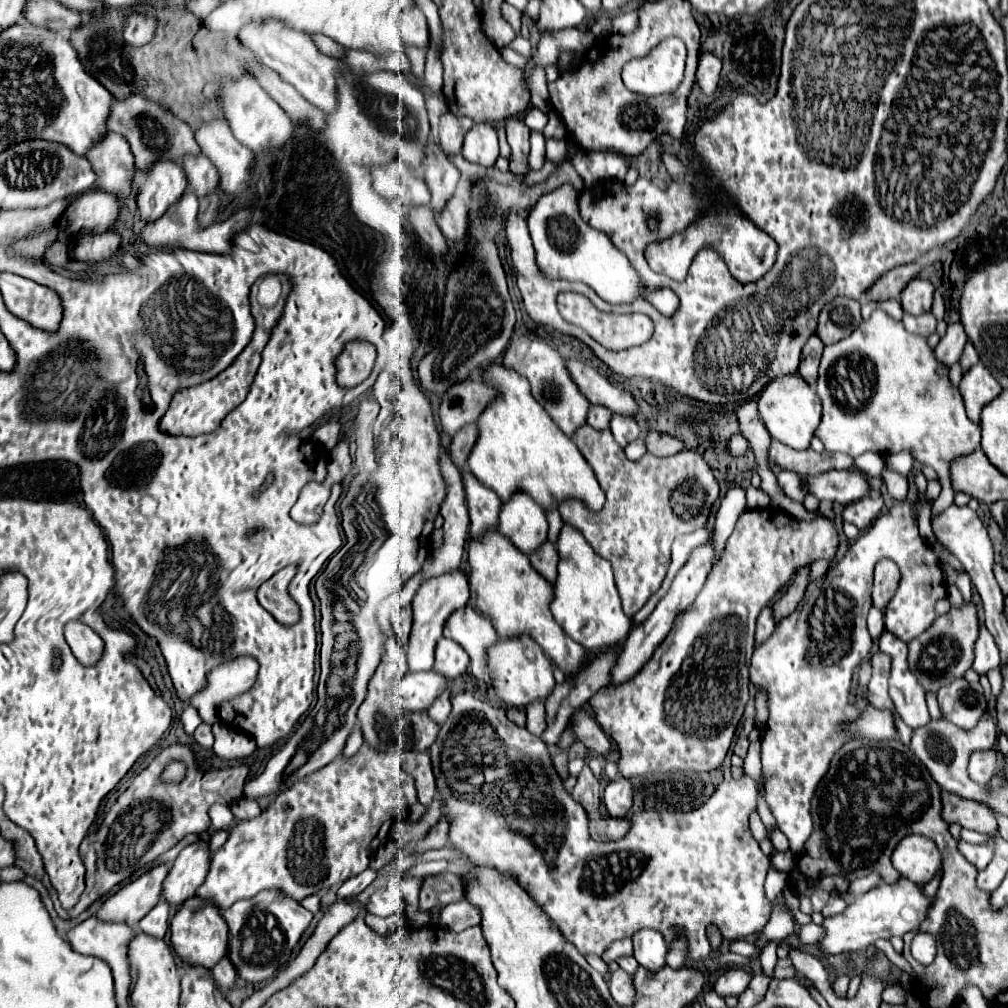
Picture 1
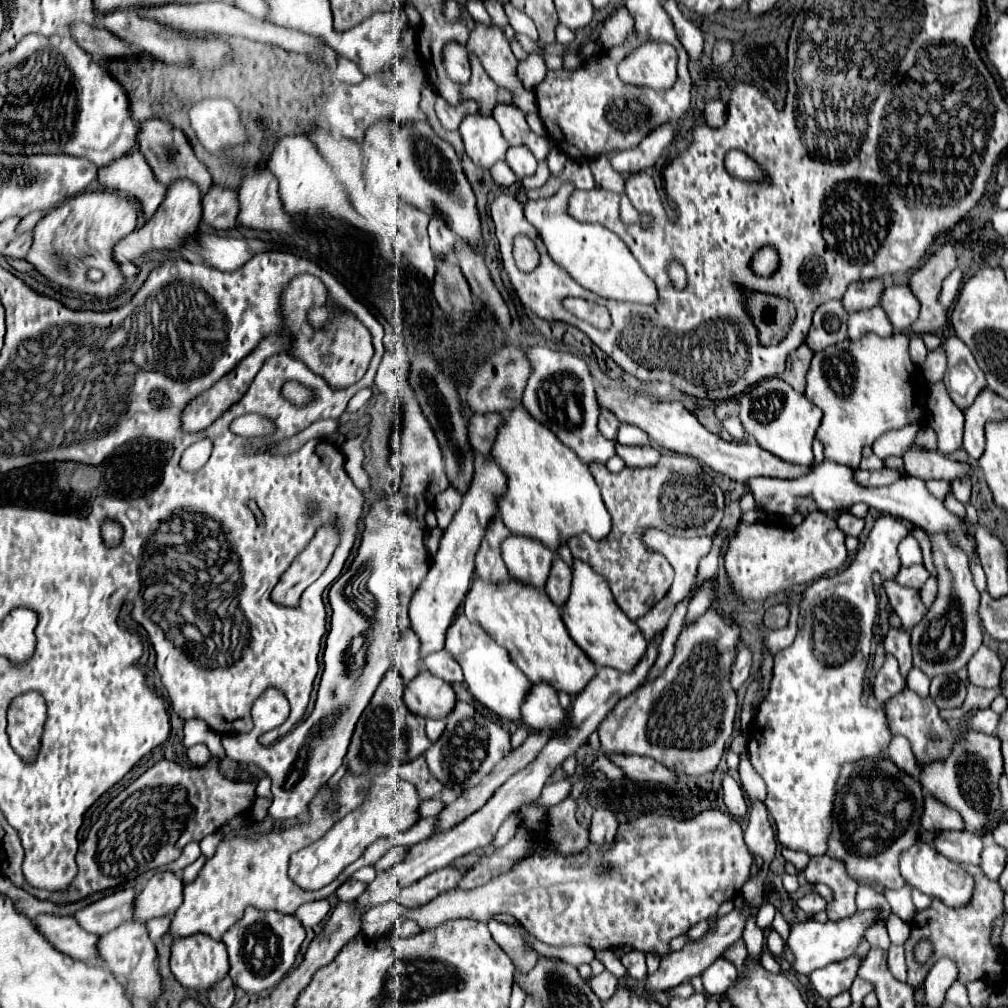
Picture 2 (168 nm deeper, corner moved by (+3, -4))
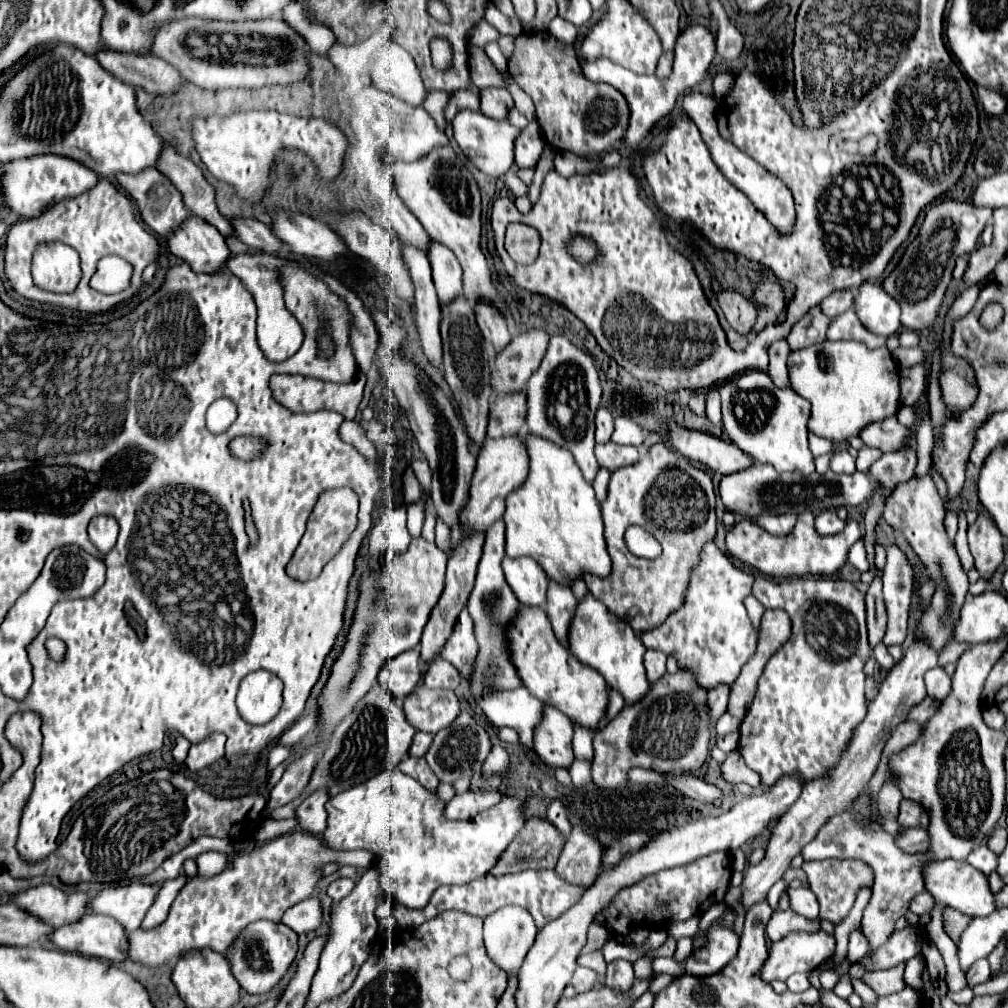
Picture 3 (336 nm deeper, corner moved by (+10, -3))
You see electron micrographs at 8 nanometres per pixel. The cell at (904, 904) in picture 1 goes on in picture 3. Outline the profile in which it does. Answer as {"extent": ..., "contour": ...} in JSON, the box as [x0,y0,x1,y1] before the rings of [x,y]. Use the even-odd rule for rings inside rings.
{"extent":[760,930,836,982],"contour":[[[822,930],[816,934],[788,934],[770,946],[760,978],[764,978],[764,982],[774,982],[786,980],[796,972],[814,970],[824,958],[834,954],[834,944],[836,940]]]}

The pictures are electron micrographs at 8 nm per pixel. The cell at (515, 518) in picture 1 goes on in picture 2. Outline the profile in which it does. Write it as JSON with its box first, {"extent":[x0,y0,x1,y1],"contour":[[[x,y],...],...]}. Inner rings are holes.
{"extent":[501,535,553,587],"contour":[[[509,535],[503,541],[501,555],[511,577],[535,587],[545,585],[553,555],[543,543],[521,535]]]}

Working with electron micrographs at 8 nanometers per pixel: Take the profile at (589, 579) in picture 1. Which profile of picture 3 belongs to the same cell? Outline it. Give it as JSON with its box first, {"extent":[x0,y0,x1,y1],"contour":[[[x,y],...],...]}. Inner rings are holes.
{"extent":[570,594,650,706],"contour":[[[592,594],[578,604],[576,614],[570,624],[570,652],[586,666],[598,670],[612,690],[618,690],[628,706],[644,700],[644,694],[650,690],[646,670],[642,664],[644,644],[634,634],[634,630],[620,618],[616,618],[604,604],[600,604]]]}

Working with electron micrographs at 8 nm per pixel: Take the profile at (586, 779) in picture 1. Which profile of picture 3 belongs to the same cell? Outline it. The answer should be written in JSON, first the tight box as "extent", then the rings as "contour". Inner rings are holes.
{"extent":[492,818,566,876],"contour":[[[532,818],[516,840],[500,854],[492,874],[502,876],[520,870],[548,870],[554,868],[564,848],[566,838],[546,820]]]}

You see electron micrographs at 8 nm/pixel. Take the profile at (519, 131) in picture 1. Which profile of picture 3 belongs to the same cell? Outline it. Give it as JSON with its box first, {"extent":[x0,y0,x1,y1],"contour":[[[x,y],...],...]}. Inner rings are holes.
{"extent":[480,88,514,120],"contour":[[[492,88],[480,92],[480,110],[496,120],[504,120],[508,110],[514,106],[514,100],[506,88]]]}

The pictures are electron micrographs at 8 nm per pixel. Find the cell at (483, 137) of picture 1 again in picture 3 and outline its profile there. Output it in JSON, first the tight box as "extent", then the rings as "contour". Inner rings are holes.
{"extent":[454,110,522,178],"contour":[[[460,110],[454,120],[454,138],[460,146],[460,150],[466,154],[466,158],[484,174],[492,176],[492,178],[500,178],[502,174],[506,174],[512,164],[514,164],[514,142],[520,136],[522,130],[516,130],[516,126],[512,126],[508,120],[494,120],[484,116],[482,112],[474,112],[474,110]]]}

